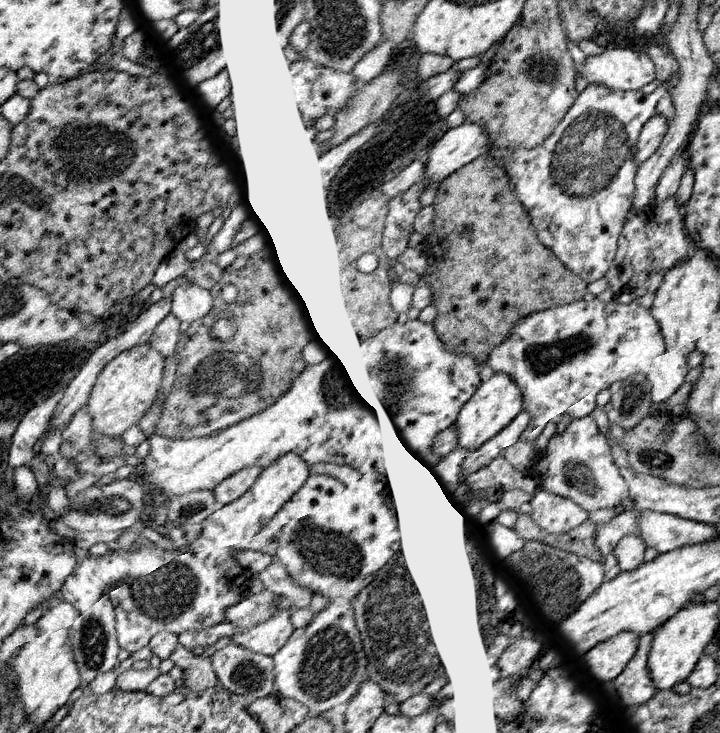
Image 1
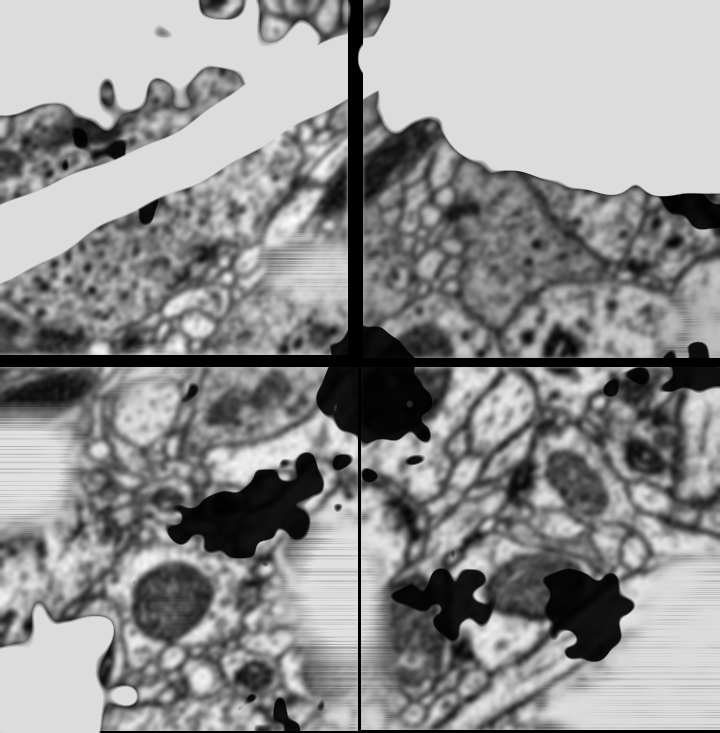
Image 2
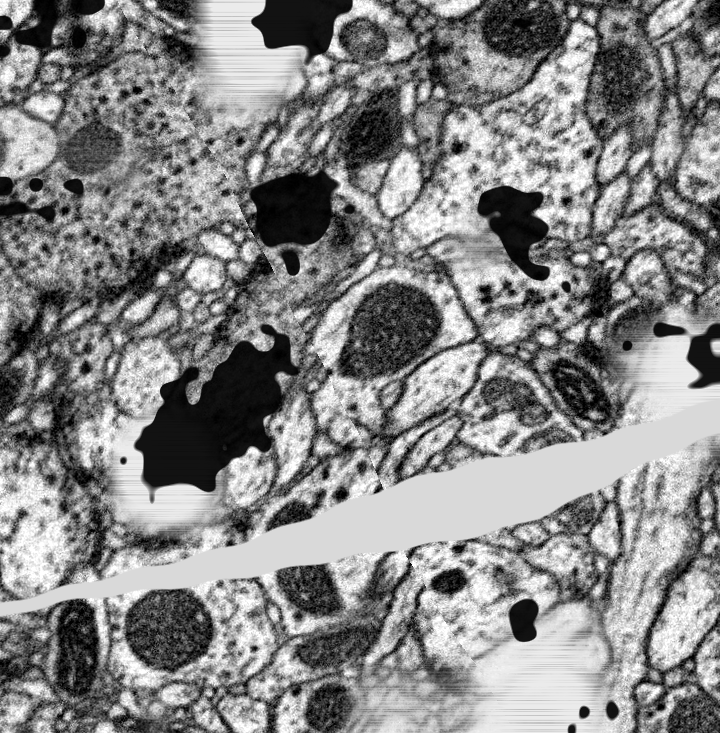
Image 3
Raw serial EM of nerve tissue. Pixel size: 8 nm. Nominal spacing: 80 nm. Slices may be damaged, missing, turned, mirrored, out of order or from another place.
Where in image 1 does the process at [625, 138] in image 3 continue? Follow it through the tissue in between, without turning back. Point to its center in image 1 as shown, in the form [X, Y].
[652, 135]

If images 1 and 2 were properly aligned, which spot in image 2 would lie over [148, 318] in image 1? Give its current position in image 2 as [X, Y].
[159, 342]

